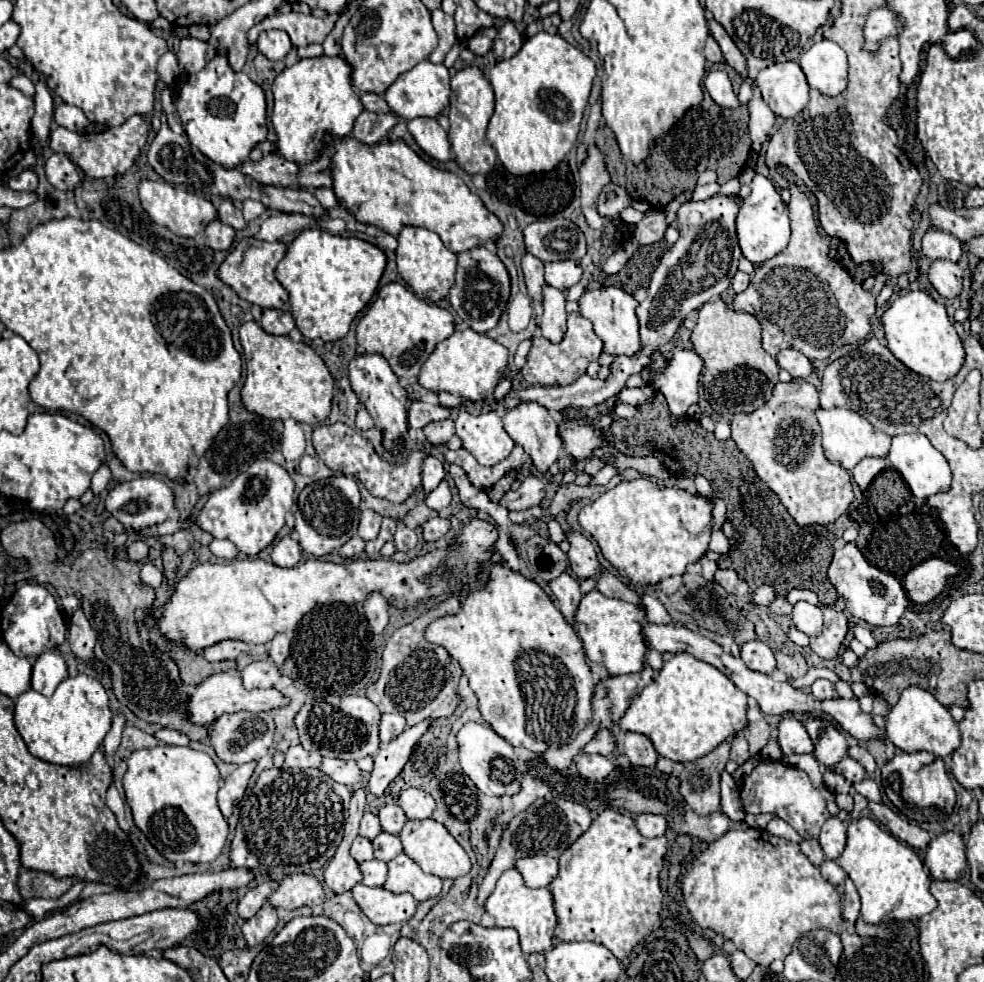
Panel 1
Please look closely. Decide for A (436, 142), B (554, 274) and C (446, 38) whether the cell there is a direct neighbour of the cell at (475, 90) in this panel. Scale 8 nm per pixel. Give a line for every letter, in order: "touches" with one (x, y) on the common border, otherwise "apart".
A: touches (450, 145)
B: apart
C: apart

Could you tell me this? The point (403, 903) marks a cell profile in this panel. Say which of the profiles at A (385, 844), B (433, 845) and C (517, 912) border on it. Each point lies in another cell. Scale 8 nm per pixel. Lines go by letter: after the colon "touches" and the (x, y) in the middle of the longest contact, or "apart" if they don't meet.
A: apart
B: apart
C: apart

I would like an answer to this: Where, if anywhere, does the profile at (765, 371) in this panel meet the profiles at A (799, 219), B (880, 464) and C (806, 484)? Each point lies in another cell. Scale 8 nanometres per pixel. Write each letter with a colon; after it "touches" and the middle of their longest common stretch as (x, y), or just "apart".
A: touches (761, 328)
B: apart
C: touches (759, 407)

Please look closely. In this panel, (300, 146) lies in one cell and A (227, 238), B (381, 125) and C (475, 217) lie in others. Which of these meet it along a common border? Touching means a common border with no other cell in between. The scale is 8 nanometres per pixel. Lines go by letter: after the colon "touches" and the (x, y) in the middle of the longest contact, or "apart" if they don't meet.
A: apart
B: touches (354, 121)
C: touches (332, 135)

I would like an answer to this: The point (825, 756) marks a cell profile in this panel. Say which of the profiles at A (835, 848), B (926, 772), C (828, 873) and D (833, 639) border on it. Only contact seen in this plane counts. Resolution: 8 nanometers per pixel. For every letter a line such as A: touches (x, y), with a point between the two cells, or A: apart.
A: apart
B: apart
C: apart
D: apart

